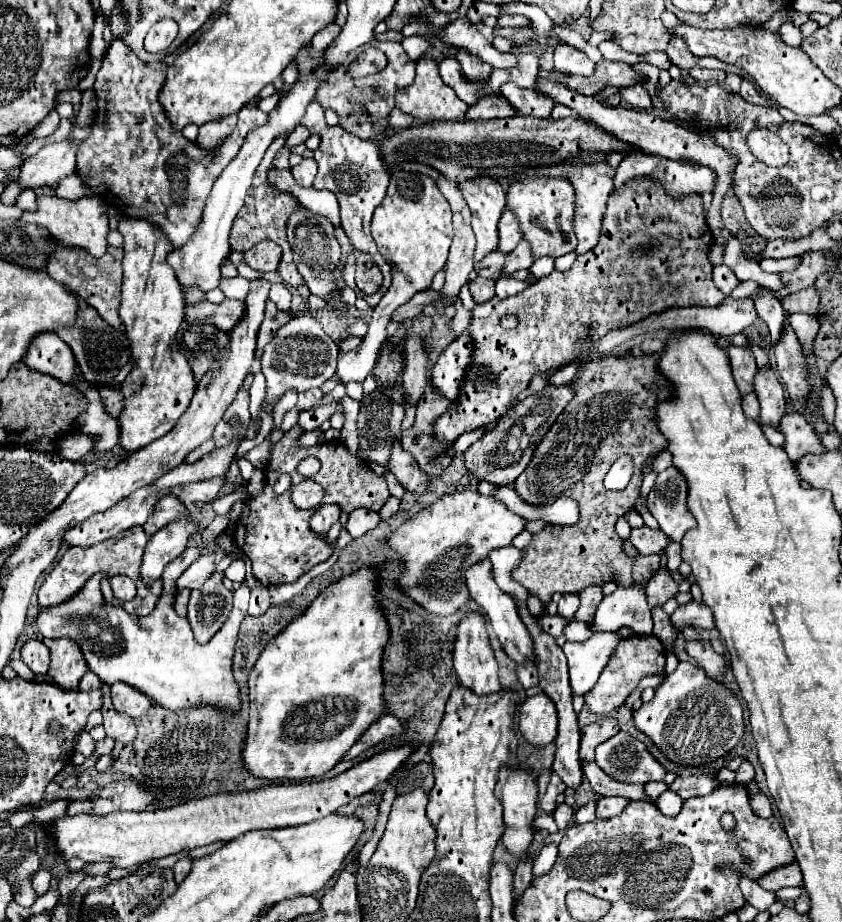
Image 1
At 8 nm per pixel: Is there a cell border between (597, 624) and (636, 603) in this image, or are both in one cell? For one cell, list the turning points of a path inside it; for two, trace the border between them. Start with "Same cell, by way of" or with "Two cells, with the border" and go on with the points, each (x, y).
Same cell, by way of (618, 612)

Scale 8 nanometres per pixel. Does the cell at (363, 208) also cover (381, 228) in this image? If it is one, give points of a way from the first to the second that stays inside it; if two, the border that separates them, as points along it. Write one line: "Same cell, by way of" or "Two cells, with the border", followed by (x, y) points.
Two cells, with the border (374, 308), (381, 302), (392, 281), (391, 266), (379, 253), (370, 230), (375, 209), (378, 208), (385, 198), (390, 181), (390, 172)

